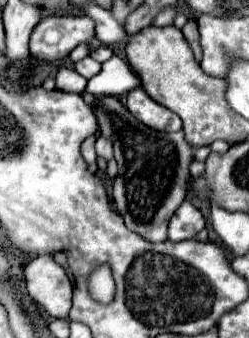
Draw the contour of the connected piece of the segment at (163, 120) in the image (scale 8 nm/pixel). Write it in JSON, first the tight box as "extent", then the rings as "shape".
{"extent":[127,87,181,131],"shape":[[[141,87],[129,91],[127,95],[127,109],[147,127],[155,131],[179,131],[181,129],[181,119],[167,107],[159,105],[153,101]]]}

